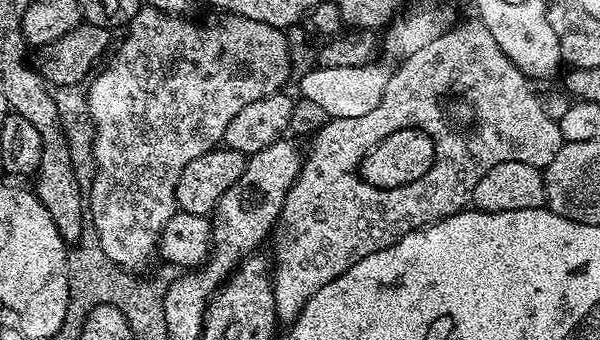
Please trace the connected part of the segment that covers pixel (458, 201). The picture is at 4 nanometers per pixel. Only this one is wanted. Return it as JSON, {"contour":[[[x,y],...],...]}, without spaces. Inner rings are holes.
{"contour":[[[471,18],[467,24],[456,28],[446,31],[440,38],[436,38],[436,42],[428,42],[428,46],[424,46],[424,50],[416,50],[416,54],[406,57],[391,71],[388,86],[384,86],[384,98],[380,102],[380,106],[375,106],[369,114],[363,114],[360,118],[327,119],[325,126],[315,132],[309,141],[309,144],[311,143],[310,152],[308,148],[302,161],[298,180],[292,186],[292,190],[288,190],[288,196],[284,198],[282,215],[276,225],[277,231],[272,236],[272,242],[274,240],[272,279],[276,298],[276,314],[279,321],[293,322],[297,320],[300,310],[306,305],[308,298],[312,298],[312,294],[316,294],[316,290],[320,290],[320,286],[328,286],[328,282],[340,278],[340,274],[344,274],[344,270],[356,266],[356,262],[360,262],[360,258],[368,258],[368,254],[392,246],[409,232],[415,232],[418,228],[427,228],[430,224],[443,220],[445,216],[455,216],[457,212],[463,211],[471,203],[476,190],[476,182],[480,182],[480,178],[484,178],[484,174],[488,174],[488,170],[492,170],[492,166],[500,166],[500,162],[528,162],[528,166],[536,166],[544,170],[561,150],[564,141],[559,121],[548,118],[548,114],[544,114],[544,106],[539,93],[537,91],[534,93],[535,85],[507,58],[504,50],[500,50],[500,46],[496,46],[496,38],[492,38],[492,34],[488,34],[488,26],[484,26],[482,21],[477,18]],[[409,128],[424,130],[424,134],[431,136],[435,145],[440,146],[428,174],[424,174],[424,178],[416,178],[416,182],[405,184],[399,188],[376,188],[373,184],[366,183],[358,173],[362,167],[362,159],[388,134],[396,134],[396,130],[408,130]]]}

